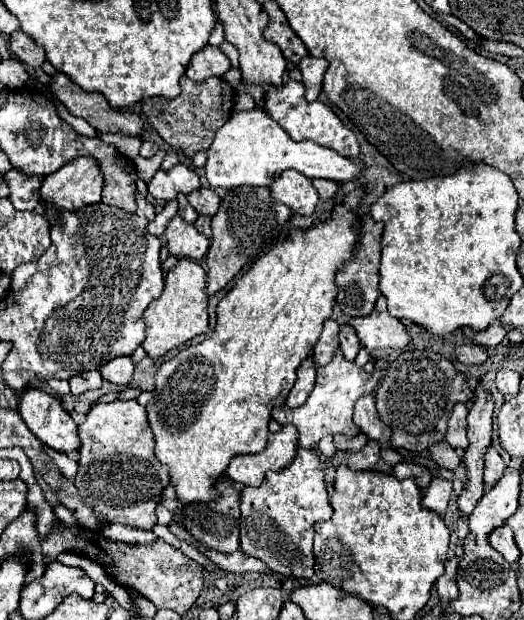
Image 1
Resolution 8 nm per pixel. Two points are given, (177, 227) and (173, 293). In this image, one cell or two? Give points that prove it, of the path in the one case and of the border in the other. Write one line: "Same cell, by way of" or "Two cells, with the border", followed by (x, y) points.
Two cells, with the border (179, 259), (189, 258), (195, 261), (202, 262)

